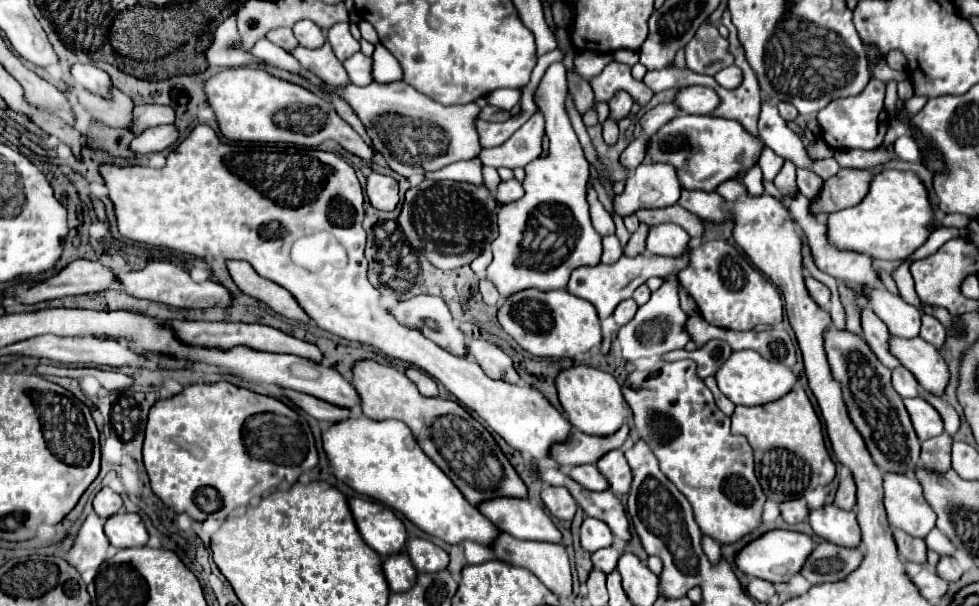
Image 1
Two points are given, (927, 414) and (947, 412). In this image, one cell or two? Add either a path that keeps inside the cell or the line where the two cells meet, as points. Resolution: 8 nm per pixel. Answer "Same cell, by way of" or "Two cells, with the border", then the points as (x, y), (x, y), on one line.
Two cells, with the border (920, 396), (925, 397), (925, 399), (927, 399), (929, 403), (932, 403), (933, 407), (937, 409), (944, 423), (944, 432)

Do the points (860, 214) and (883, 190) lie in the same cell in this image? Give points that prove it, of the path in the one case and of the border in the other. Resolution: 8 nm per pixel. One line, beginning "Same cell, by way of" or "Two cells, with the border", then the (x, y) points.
Same cell, by way of (879, 210)

